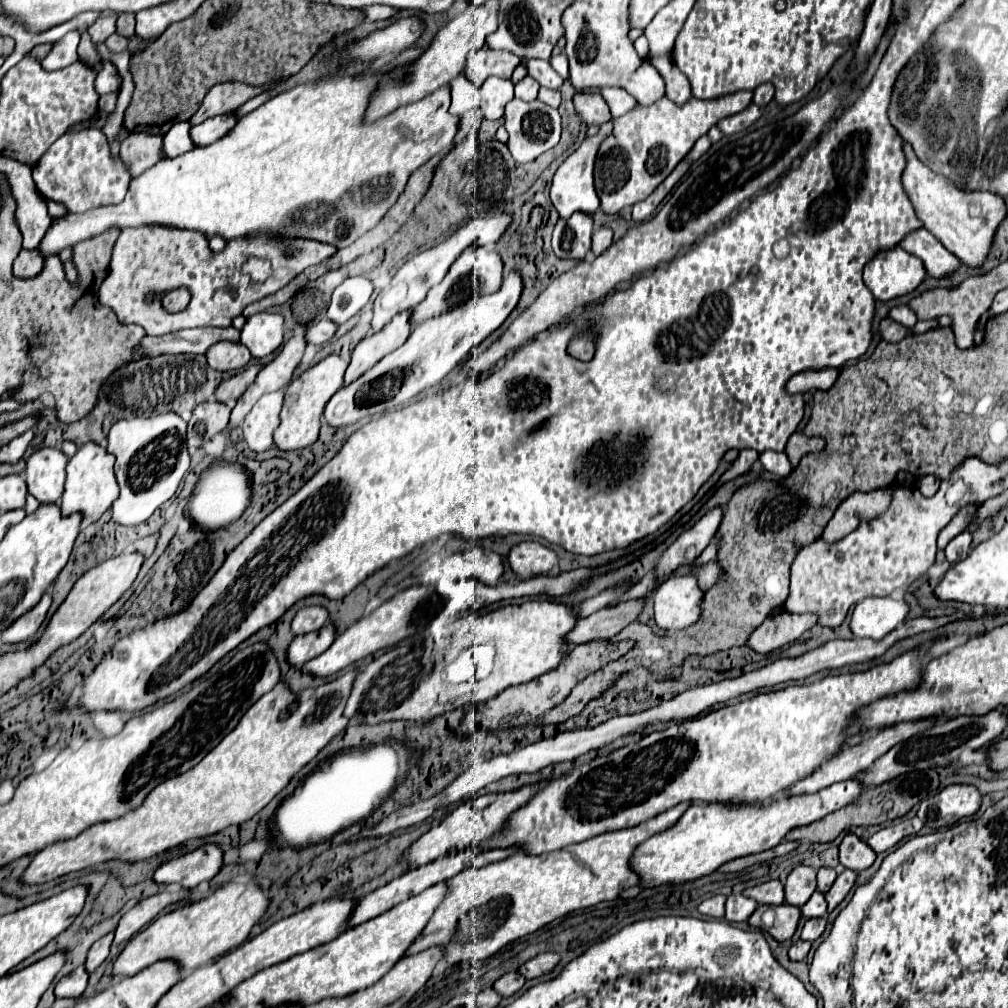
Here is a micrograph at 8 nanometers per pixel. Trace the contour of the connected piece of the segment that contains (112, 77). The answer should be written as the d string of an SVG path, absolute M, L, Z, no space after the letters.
M100 71L98 77L96 77L96 91L100 95L106 95L106 93L114 93L118 91L122 85L122 75L112 73L112 71Z

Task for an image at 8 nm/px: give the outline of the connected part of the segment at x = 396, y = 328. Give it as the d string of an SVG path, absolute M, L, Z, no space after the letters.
M412 311L398 313L390 323L386 323L378 333L364 337L352 351L350 365L344 373L344 383L354 381L364 371L368 371L376 361L380 361L390 351L398 349L410 335L410 315Z

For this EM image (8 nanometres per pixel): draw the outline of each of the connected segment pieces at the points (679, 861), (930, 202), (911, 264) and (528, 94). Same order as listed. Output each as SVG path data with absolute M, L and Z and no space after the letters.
M848 779L814 795L772 799L770 805L758 807L746 805L744 809L724 809L724 805L690 805L676 825L664 829L664 833L656 833L634 849L630 869L640 877L642 887L682 885L696 881L714 873L726 861L776 847L788 831L814 823L824 815L848 805L862 791L864 787L856 779Z
M904 145L904 153L908 159L908 165L904 169L904 189L924 223L924 227L934 233L942 241L942 245L954 253L966 267L982 267L986 261L994 235L1002 219L1006 217L1006 205L1000 195L992 195L988 191L962 191L956 185L952 185L950 179L944 179L942 175L930 171L922 161L916 159L910 145Z
M902 247L876 255L864 269L864 283L872 289L872 295L878 301L890 301L894 297L912 293L924 281L924 277L926 277L926 269L922 265L922 261L918 257L912 257L910 253L906 253Z
M528 75L524 77L520 83L516 83L516 97L522 99L522 101L534 101L536 99L536 93L538 93L538 83Z

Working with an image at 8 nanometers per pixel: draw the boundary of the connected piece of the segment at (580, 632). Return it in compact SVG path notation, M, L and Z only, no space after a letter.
M634 599L628 603L620 603L618 607L604 607L590 617L576 621L574 629L566 633L568 645L582 645L590 641L600 641L600 639L610 639L620 629L628 627L632 621L638 619L638 613L644 607L644 599Z

